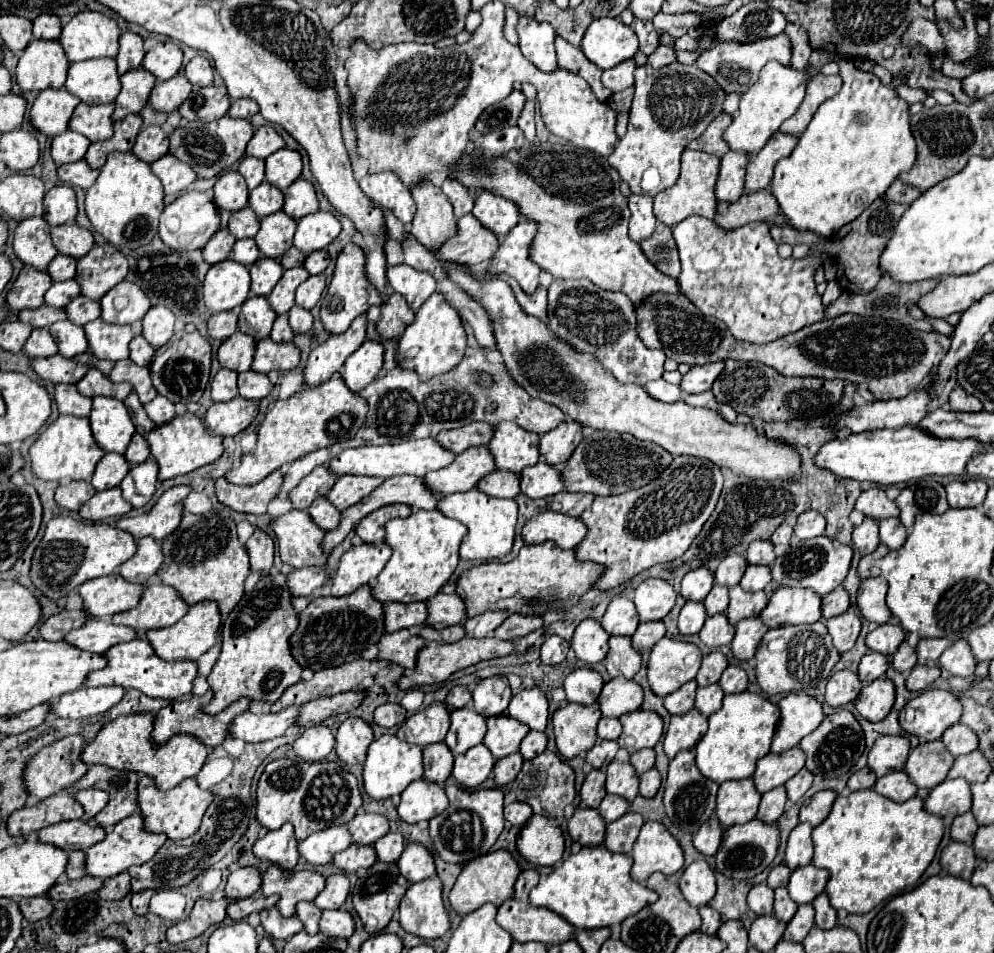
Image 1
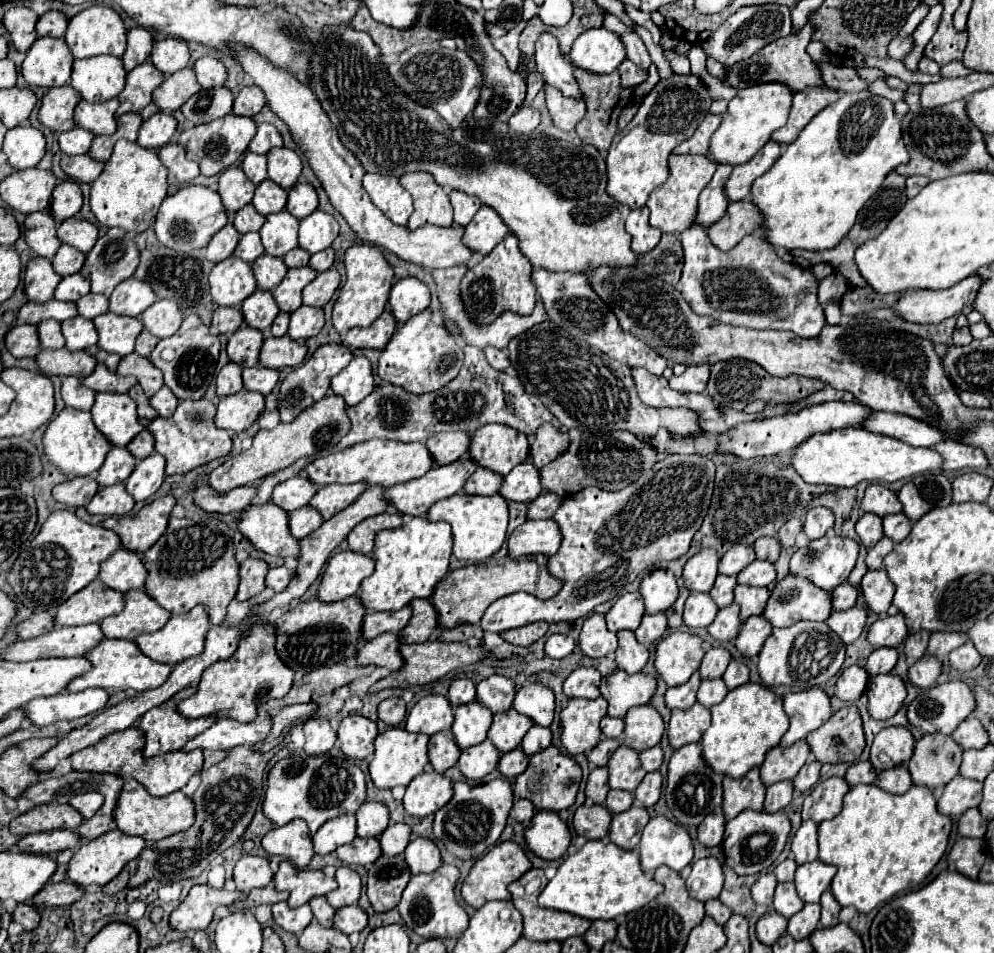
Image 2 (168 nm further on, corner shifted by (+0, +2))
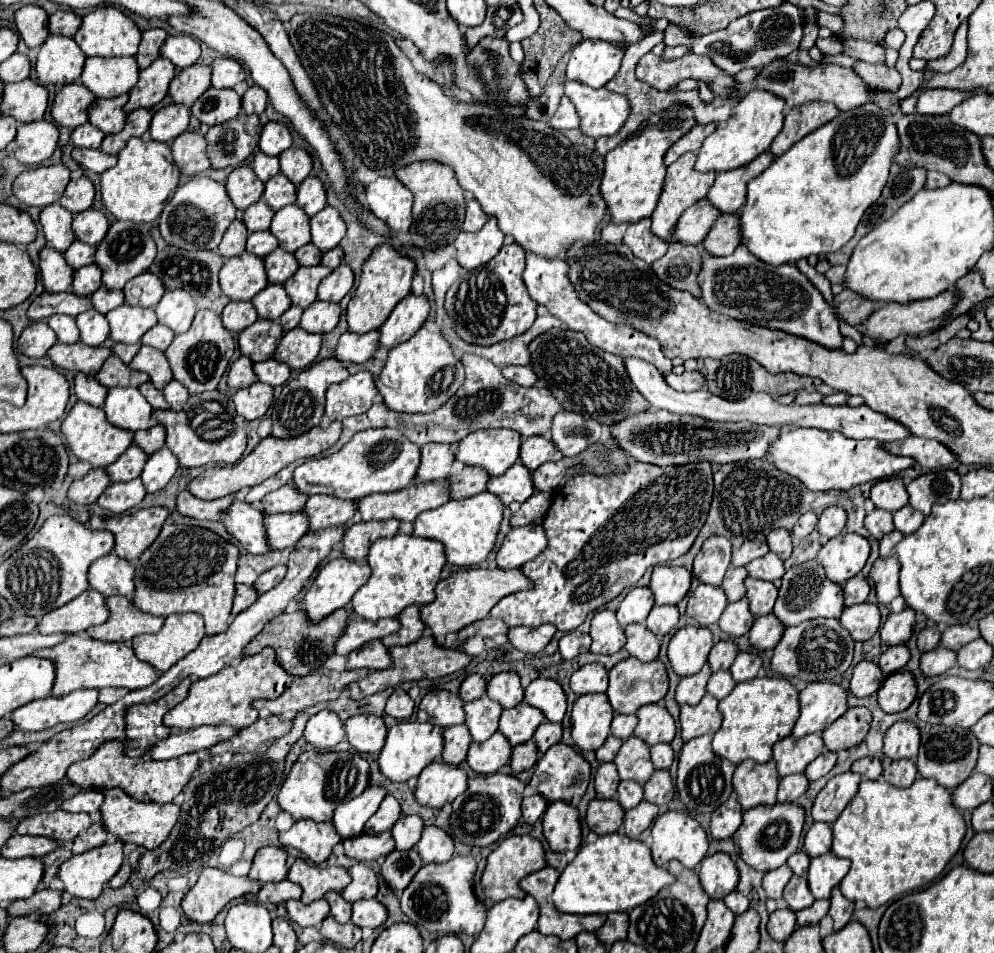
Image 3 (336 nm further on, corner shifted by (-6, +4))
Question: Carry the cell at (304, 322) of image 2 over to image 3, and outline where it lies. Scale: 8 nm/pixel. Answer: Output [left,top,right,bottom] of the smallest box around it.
[299,300,341,334]

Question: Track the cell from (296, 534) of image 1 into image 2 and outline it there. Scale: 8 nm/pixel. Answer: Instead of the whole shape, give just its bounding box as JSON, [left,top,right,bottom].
[239,502,299,556]

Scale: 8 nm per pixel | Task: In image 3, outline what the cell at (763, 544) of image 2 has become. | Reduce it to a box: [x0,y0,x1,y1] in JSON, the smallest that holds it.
[767,528,791,560]

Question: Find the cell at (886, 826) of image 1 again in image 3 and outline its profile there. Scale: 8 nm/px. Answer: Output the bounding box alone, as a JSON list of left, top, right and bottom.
[833,778,965,908]

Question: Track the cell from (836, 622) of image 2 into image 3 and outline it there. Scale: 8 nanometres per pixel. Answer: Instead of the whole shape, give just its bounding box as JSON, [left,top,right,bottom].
[839,602,881,640]

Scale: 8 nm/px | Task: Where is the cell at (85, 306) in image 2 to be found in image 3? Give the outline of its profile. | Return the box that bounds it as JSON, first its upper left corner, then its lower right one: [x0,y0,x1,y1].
[91,288,123,314]

